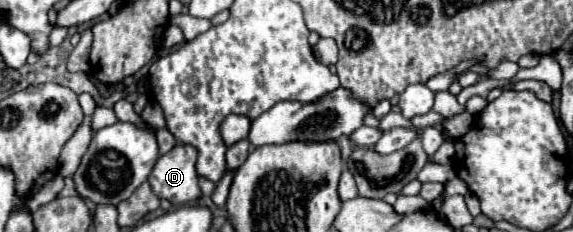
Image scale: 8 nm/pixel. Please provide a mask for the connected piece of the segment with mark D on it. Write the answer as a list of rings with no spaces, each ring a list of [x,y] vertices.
[[[180,145],[162,155],[148,181],[152,191],[172,205],[184,205],[202,197],[196,173],[196,149],[190,145]]]

